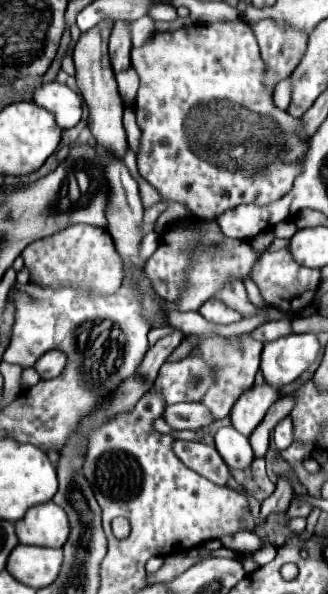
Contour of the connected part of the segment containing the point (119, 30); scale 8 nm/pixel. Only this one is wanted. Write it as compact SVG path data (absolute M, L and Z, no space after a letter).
M116 23L110 35L110 61L116 73L130 67L130 51L130 23Z

